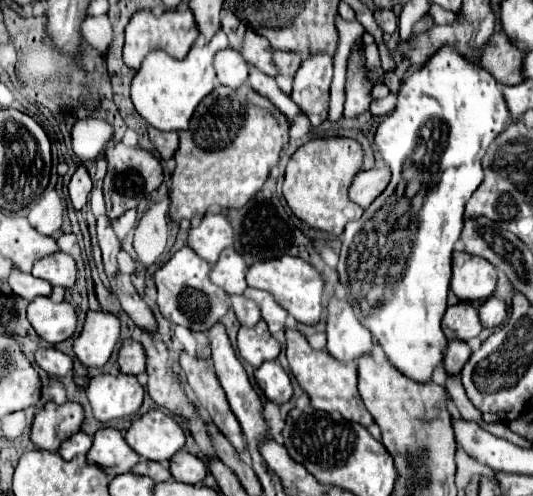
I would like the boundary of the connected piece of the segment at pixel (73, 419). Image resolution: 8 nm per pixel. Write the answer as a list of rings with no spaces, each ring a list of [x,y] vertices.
[[[47,402],[45,408],[33,418],[31,442],[39,450],[57,452],[61,442],[79,432],[81,422],[83,408],[77,402],[65,402],[63,406]]]

